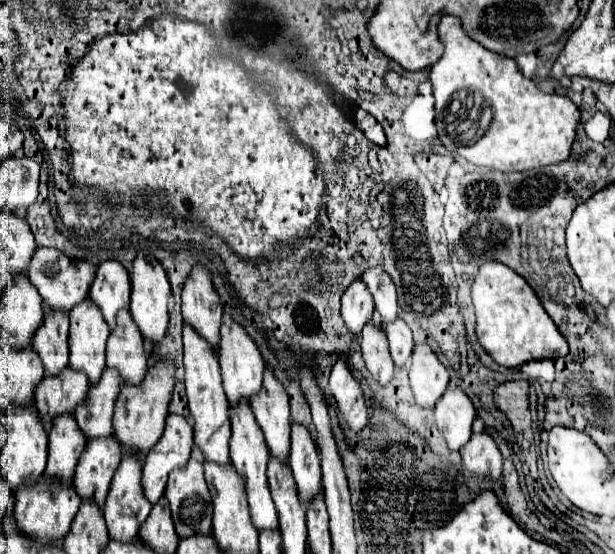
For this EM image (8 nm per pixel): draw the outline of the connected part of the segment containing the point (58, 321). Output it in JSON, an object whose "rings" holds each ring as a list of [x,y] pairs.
{"rings":[[[48,309],[32,345],[44,363],[44,373],[58,375],[68,365],[68,313]]]}

